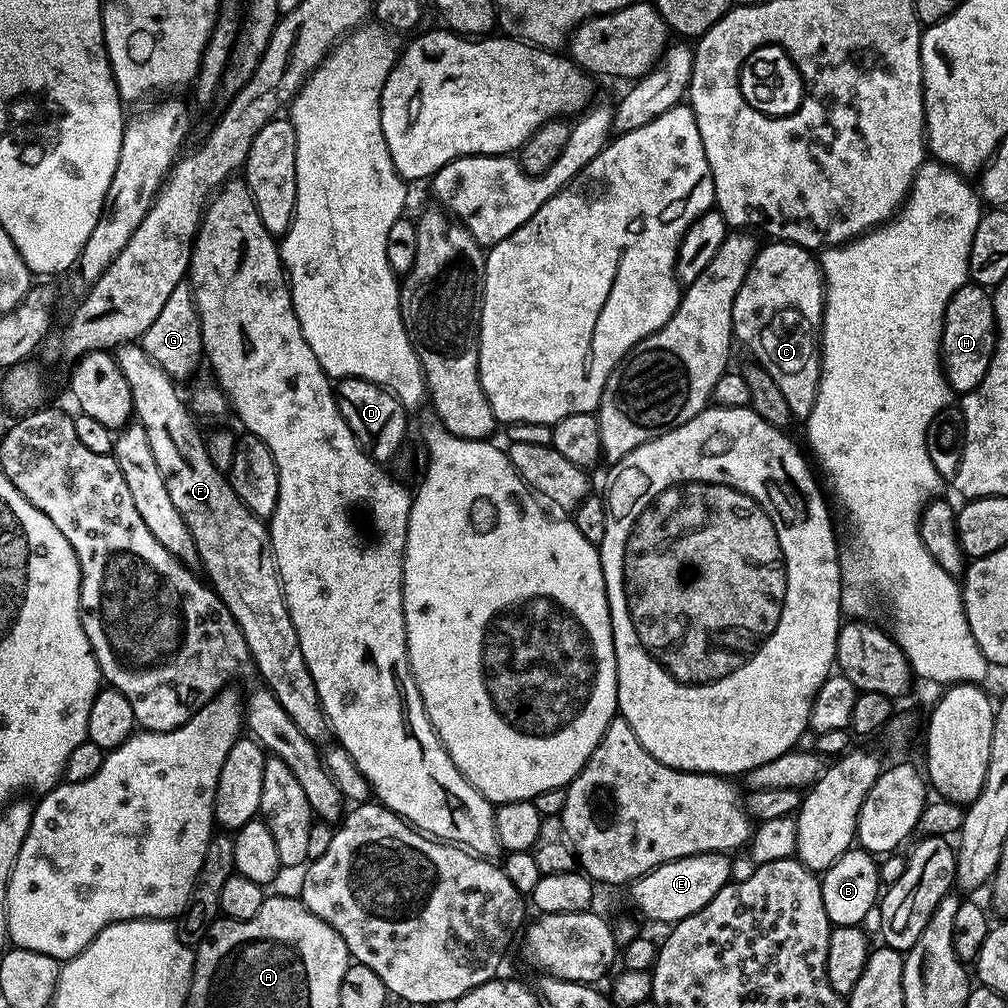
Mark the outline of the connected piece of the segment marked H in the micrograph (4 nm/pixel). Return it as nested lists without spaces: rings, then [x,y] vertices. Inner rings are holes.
[[[971,282],[961,283],[953,291],[944,311],[944,329],[940,339],[940,363],[953,393],[973,392],[986,378],[990,358],[996,349],[996,315],[987,287]]]

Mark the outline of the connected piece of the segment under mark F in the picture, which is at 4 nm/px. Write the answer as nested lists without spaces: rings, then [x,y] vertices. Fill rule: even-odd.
[[[122,344],[114,352],[118,366],[122,370],[122,378],[130,386],[130,398],[135,419],[146,430],[146,438],[150,438],[150,454],[154,454],[154,462],[158,462],[158,470],[162,470],[162,482],[166,482],[166,490],[174,506],[178,506],[178,514],[186,522],[190,534],[194,538],[194,546],[200,555],[199,565],[204,568],[203,575],[212,591],[218,594],[220,601],[230,610],[234,622],[240,624],[242,634],[246,638],[246,646],[251,663],[256,663],[263,683],[269,692],[273,692],[286,714],[294,718],[294,726],[306,734],[314,742],[320,742],[330,729],[324,711],[320,709],[318,690],[314,686],[314,678],[310,678],[310,670],[306,666],[306,658],[302,658],[302,650],[298,646],[298,634],[294,630],[294,622],[290,622],[288,607],[284,601],[284,587],[280,584],[280,575],[276,572],[276,559],[272,556],[272,538],[270,528],[261,517],[255,516],[238,498],[227,475],[219,472],[207,453],[205,437],[200,436],[196,429],[197,417],[190,411],[189,405],[180,397],[177,381],[168,377],[166,370],[154,362],[139,344]]]

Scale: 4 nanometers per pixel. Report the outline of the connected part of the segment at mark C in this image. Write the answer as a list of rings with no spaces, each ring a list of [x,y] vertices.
[[[771,241],[757,251],[732,311],[735,339],[748,348],[755,363],[770,374],[785,395],[793,417],[806,420],[820,381],[820,337],[826,285],[819,259],[807,248],[788,241]]]

